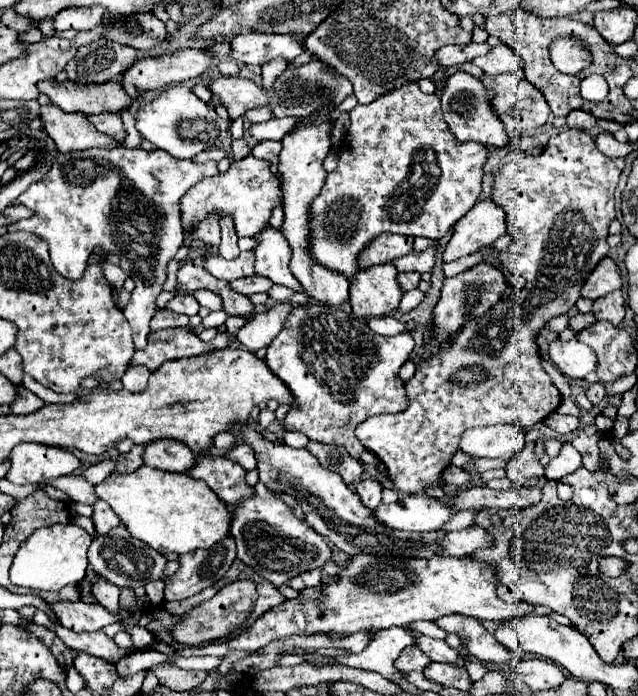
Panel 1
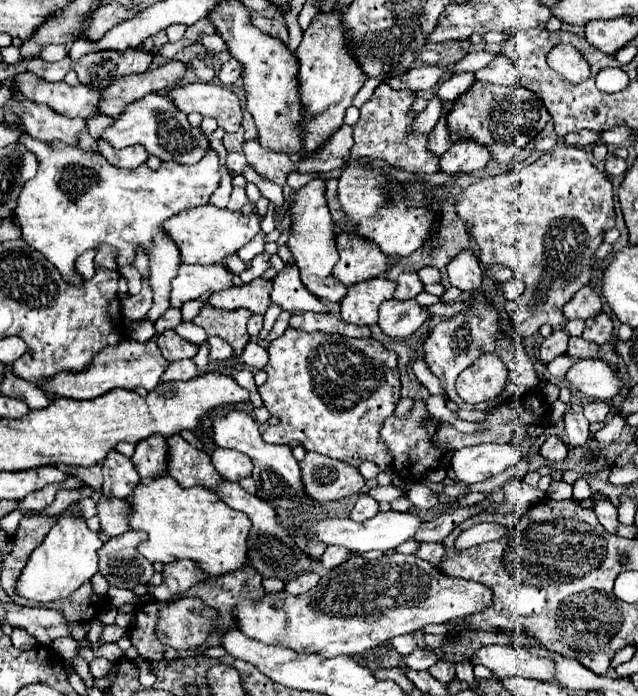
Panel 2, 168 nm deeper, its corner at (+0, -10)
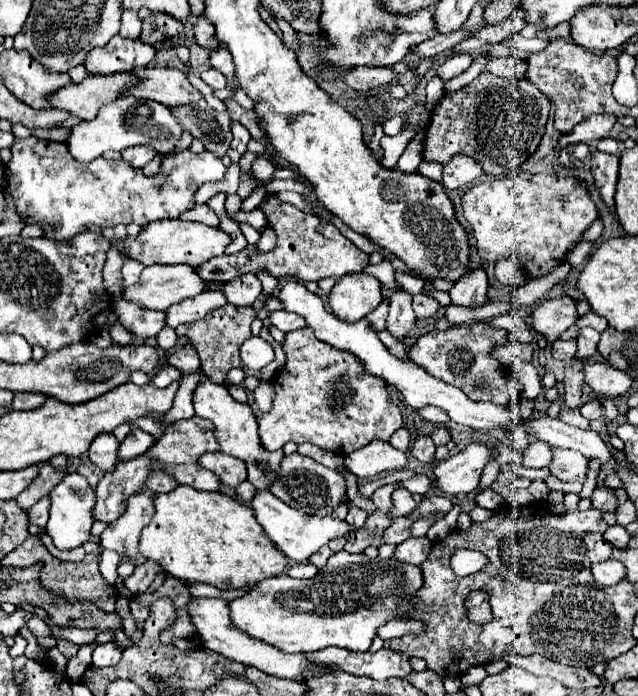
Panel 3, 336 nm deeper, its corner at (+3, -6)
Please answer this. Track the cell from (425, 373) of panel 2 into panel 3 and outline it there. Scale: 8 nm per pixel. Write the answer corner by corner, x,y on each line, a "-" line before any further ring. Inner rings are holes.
423,294
413,296
413,310
415,310
415,314
417,314
419,320
435,314
439,308
441,308
441,306
437,304
437,300
431,300
431,298
423,296

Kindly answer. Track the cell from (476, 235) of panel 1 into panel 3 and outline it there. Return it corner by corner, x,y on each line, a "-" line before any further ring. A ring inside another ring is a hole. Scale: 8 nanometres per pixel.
471,270
469,276
463,276
453,288
449,290
451,304
465,306
465,308
479,308
489,302
487,296
487,276
483,270

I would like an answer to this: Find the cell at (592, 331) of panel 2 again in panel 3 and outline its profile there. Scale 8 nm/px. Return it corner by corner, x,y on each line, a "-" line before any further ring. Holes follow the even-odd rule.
581,328
581,334
577,338
577,360
589,360
597,352
597,342
599,342
599,332
593,328

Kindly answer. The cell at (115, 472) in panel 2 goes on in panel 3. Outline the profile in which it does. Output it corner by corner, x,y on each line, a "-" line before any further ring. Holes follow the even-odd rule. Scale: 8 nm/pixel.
113,432
99,434
89,448
91,462
99,466
103,472
113,472
117,464
117,448
119,448
119,442
115,440

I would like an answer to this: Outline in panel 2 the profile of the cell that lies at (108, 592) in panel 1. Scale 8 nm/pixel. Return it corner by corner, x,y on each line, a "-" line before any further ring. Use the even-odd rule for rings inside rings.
110,624
102,630
102,642
118,642
122,636
128,636
128,628
120,628
118,624

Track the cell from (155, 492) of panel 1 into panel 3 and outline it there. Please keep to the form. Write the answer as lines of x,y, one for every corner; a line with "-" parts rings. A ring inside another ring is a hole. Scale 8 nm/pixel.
177,486
169,494
155,496
155,516
151,524
142,530
139,550
145,558
157,562
165,572
183,582
205,582
219,590
235,590
243,586
257,586
261,580
279,576
287,566
289,558
277,550
277,546
265,536
257,524
253,510
245,504
225,496
221,492
199,492
189,486

